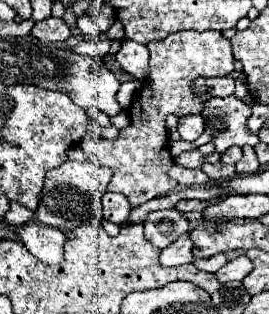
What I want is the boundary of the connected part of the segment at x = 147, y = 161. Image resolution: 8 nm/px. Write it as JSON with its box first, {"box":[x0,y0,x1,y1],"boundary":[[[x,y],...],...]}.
{"box":[94,30,234,206],"boundary":[[[186,30],[170,34],[160,42],[148,42],[150,50],[150,76],[144,82],[144,90],[138,90],[130,106],[130,126],[120,130],[118,140],[98,140],[94,156],[102,166],[114,170],[108,184],[108,192],[120,192],[132,206],[140,206],[152,198],[164,198],[178,182],[168,176],[172,166],[172,154],[168,146],[168,132],[164,118],[168,114],[200,114],[202,102],[192,96],[190,82],[198,76],[228,76],[234,70],[234,56],[230,40],[222,32],[198,32]]]}

